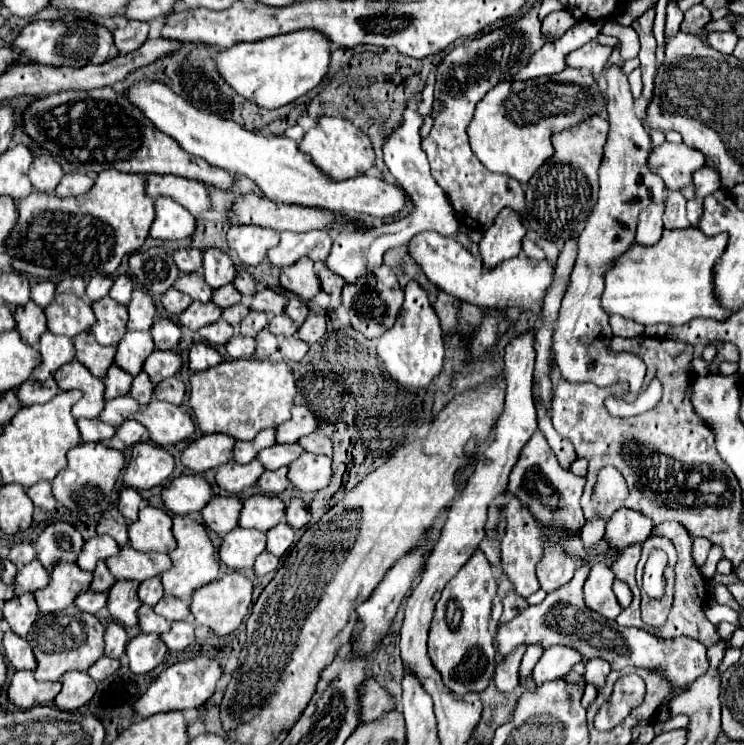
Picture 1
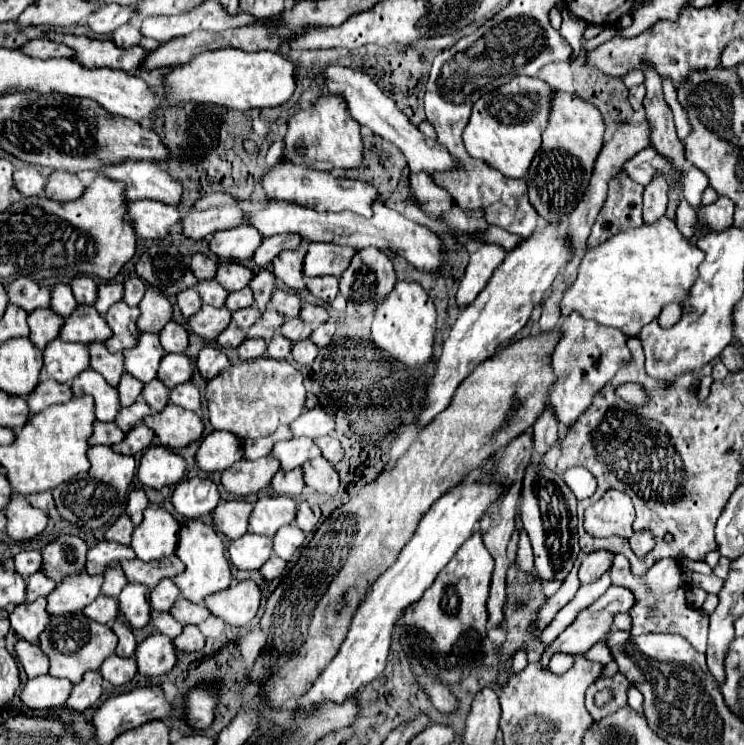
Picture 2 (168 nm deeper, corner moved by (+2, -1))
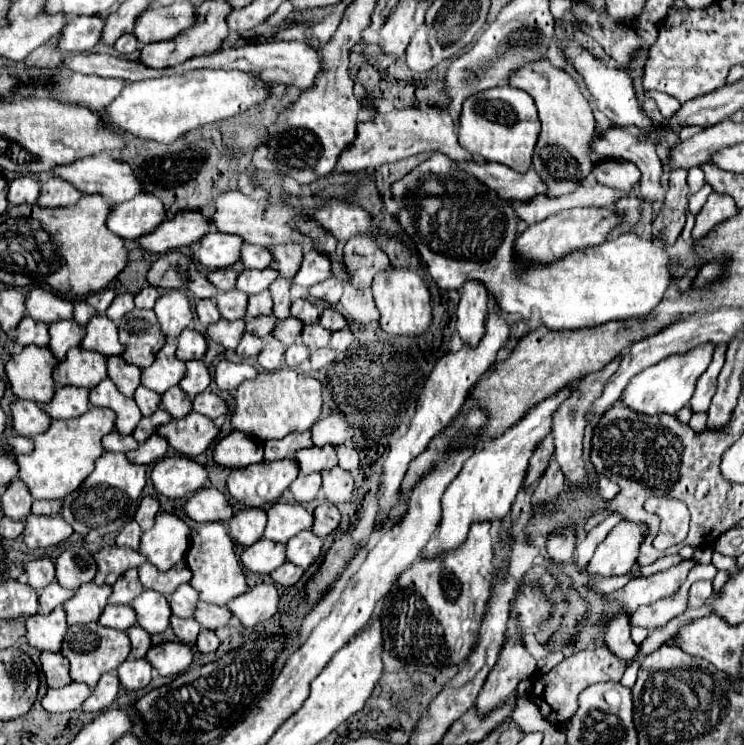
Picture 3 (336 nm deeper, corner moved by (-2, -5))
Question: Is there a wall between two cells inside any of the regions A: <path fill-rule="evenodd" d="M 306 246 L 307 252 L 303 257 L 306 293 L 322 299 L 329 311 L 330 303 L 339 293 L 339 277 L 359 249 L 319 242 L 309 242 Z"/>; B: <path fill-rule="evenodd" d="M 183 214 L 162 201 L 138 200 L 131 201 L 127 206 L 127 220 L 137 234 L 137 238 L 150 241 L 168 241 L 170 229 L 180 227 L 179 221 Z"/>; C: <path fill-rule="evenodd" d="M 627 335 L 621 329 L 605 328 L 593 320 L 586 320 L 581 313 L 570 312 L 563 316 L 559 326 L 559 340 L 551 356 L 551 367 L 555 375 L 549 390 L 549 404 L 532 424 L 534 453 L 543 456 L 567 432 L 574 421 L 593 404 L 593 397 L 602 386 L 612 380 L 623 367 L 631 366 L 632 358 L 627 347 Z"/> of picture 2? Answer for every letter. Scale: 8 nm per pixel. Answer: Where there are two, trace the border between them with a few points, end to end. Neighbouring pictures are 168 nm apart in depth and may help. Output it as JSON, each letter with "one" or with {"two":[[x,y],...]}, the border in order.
{"A":{"two":[[305,278],[319,275],[333,275],[338,278]]},"B":"one","C":{"two":[[548,405],[558,421],[558,434],[560,436]]}}

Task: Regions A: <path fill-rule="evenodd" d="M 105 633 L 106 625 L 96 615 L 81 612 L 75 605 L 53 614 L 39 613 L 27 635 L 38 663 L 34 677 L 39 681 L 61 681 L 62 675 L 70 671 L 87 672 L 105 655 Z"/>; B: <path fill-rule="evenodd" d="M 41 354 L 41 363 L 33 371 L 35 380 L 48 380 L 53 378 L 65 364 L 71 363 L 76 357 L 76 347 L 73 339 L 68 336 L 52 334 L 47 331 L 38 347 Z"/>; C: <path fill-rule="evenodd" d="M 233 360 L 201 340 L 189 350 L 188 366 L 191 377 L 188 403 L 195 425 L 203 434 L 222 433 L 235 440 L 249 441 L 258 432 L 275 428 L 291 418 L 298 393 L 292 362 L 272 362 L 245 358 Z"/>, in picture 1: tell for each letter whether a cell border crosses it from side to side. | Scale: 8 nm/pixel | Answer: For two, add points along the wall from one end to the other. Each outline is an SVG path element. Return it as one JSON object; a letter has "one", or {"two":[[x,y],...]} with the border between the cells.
{"A":"one","B":"one","C":{"two":[[226,358],[221,363],[192,373]]}}

